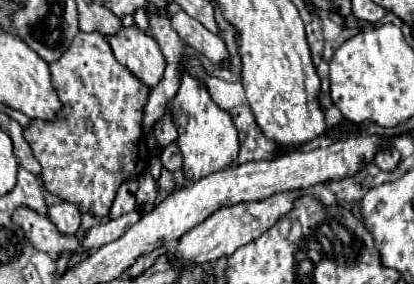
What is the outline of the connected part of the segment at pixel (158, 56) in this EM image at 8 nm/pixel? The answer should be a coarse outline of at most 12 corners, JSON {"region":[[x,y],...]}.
{"region":[[138,26],[106,38],[148,90],[164,76],[166,60]]}

